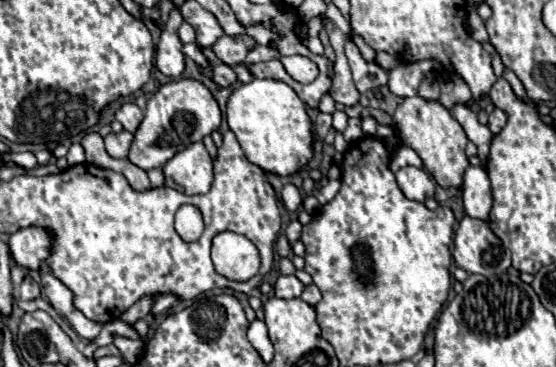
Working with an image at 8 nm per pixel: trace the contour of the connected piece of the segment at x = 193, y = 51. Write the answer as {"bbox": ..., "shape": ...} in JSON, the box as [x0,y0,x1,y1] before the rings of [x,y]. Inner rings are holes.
{"bbox":[181,43,212,79],"shape":[[[195,43],[183,44],[181,50],[185,56],[193,59],[198,66],[204,69],[207,77],[212,79],[212,67]]]}

